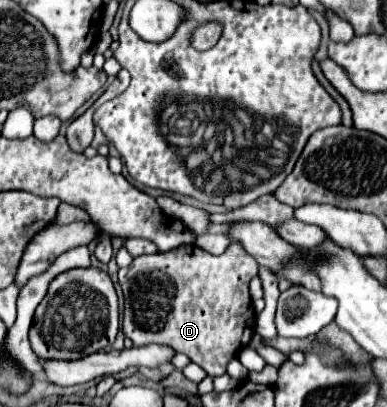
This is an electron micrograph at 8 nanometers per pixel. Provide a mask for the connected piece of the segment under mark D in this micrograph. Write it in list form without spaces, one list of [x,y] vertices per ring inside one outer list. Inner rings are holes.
[[[231,243],[227,247],[227,251],[223,255],[211,255],[203,249],[199,249],[197,245],[181,245],[173,251],[167,253],[153,253],[153,255],[139,255],[133,259],[133,263],[127,269],[119,269],[119,283],[123,289],[123,297],[125,297],[125,315],[123,315],[123,333],[135,343],[135,345],[147,345],[147,343],[169,343],[171,347],[175,347],[177,353],[185,353],[193,363],[197,363],[199,367],[203,367],[207,371],[209,377],[217,377],[225,373],[227,363],[235,357],[237,351],[241,351],[253,337],[255,333],[255,309],[251,305],[251,297],[249,297],[249,281],[259,275],[259,263],[243,251],[243,247],[239,243]]]

